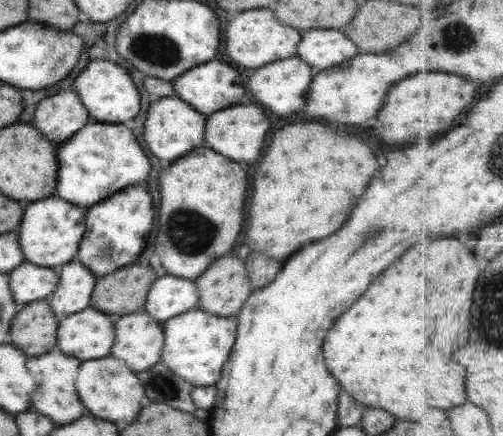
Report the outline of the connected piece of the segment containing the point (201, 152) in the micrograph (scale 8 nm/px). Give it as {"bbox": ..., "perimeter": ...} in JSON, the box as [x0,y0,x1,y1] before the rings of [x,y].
{"bbox":[154,145,248,280],"perimeter":[[[200,145],[182,159],[176,159],[168,169],[162,169],[158,185],[160,209],[154,253],[167,275],[193,280],[203,275],[216,258],[229,254],[232,243],[242,231],[248,189],[246,173],[237,162]]]}

